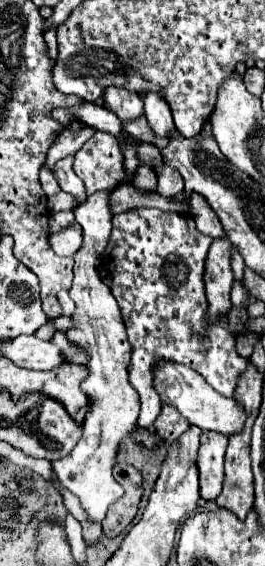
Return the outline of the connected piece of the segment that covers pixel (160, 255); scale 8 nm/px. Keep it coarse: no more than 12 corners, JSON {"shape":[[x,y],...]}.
{"shape":[[131,209],[103,251],[131,343],[141,427],[155,359],[235,397],[249,365],[207,323],[209,237],[191,215]]}

